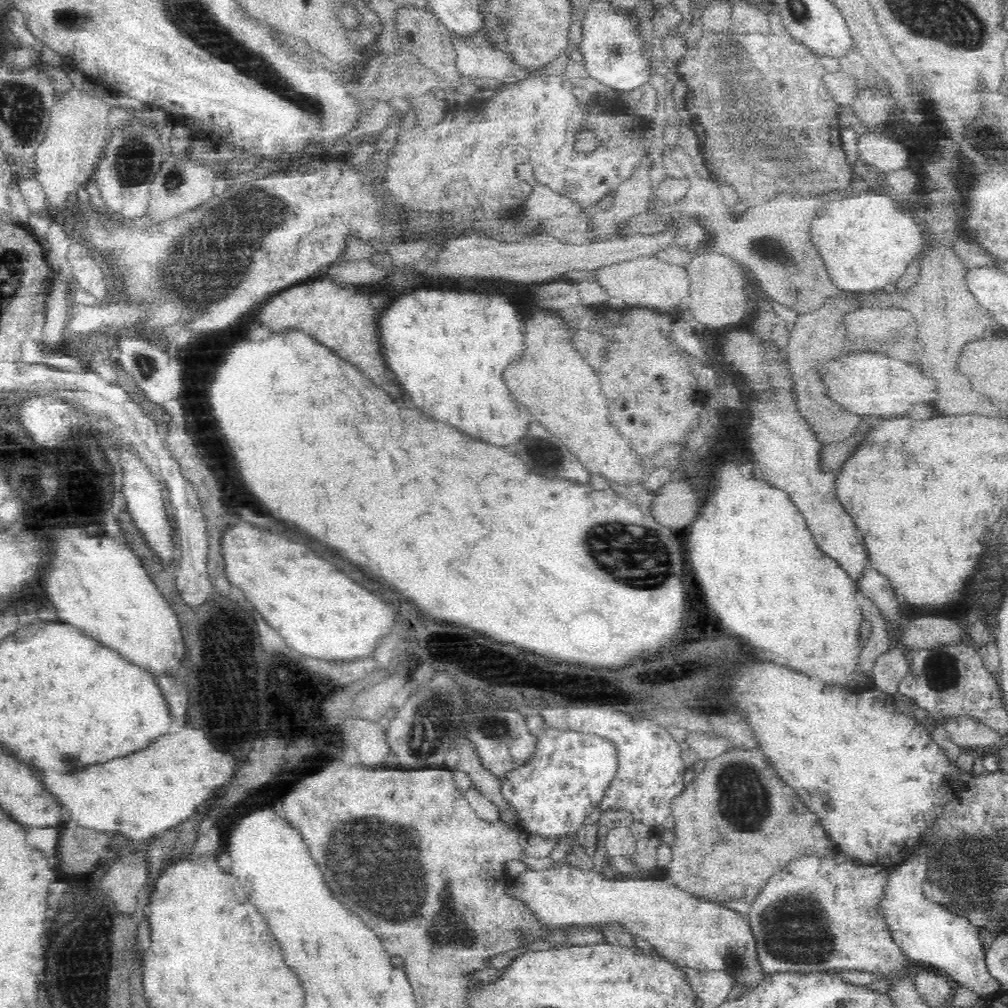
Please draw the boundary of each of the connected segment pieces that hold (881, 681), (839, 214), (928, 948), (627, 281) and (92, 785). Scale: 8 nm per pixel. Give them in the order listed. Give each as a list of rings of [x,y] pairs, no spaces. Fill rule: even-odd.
[[[890,646],[873,664],[874,690],[893,695],[899,690],[906,668],[908,668],[906,651],[902,647]]]
[[[869,191],[868,196],[852,196],[824,204],[810,230],[810,240],[824,260],[832,282],[846,292],[878,290],[894,284],[912,258],[922,254],[926,239],[914,218],[898,210],[890,196]]]
[[[916,844],[905,862],[891,870],[891,880],[885,888],[884,917],[887,917],[888,925],[892,928],[893,939],[908,959],[926,963],[948,974],[949,980],[955,980],[960,987],[977,992],[981,1000],[986,999],[1002,988],[988,969],[980,928],[971,924],[968,918],[952,914],[948,908],[924,897],[922,882],[926,879],[928,850],[926,844]]]
[[[655,255],[604,266],[591,274],[598,274],[596,280],[607,289],[611,297],[621,298],[632,307],[646,307],[663,314],[677,312],[678,304],[688,300],[691,287],[686,266],[668,264]]]
[[[184,728],[176,734],[156,738],[148,748],[132,756],[84,768],[76,776],[44,776],[43,784],[64,809],[65,817],[93,831],[124,834],[130,840],[146,842],[164,830],[182,824],[214,788],[231,782],[236,756],[216,750],[198,728]]]

